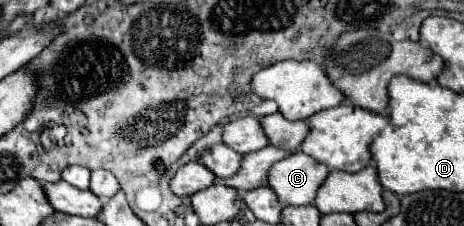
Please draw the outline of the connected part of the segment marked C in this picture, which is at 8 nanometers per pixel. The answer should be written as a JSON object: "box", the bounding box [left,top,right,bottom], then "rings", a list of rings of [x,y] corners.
{"box":[269,152,329,206],"rings":[[[299,152],[271,166],[269,186],[277,192],[281,202],[289,206],[307,206],[313,204],[313,198],[327,176],[329,168],[325,164]]]}

